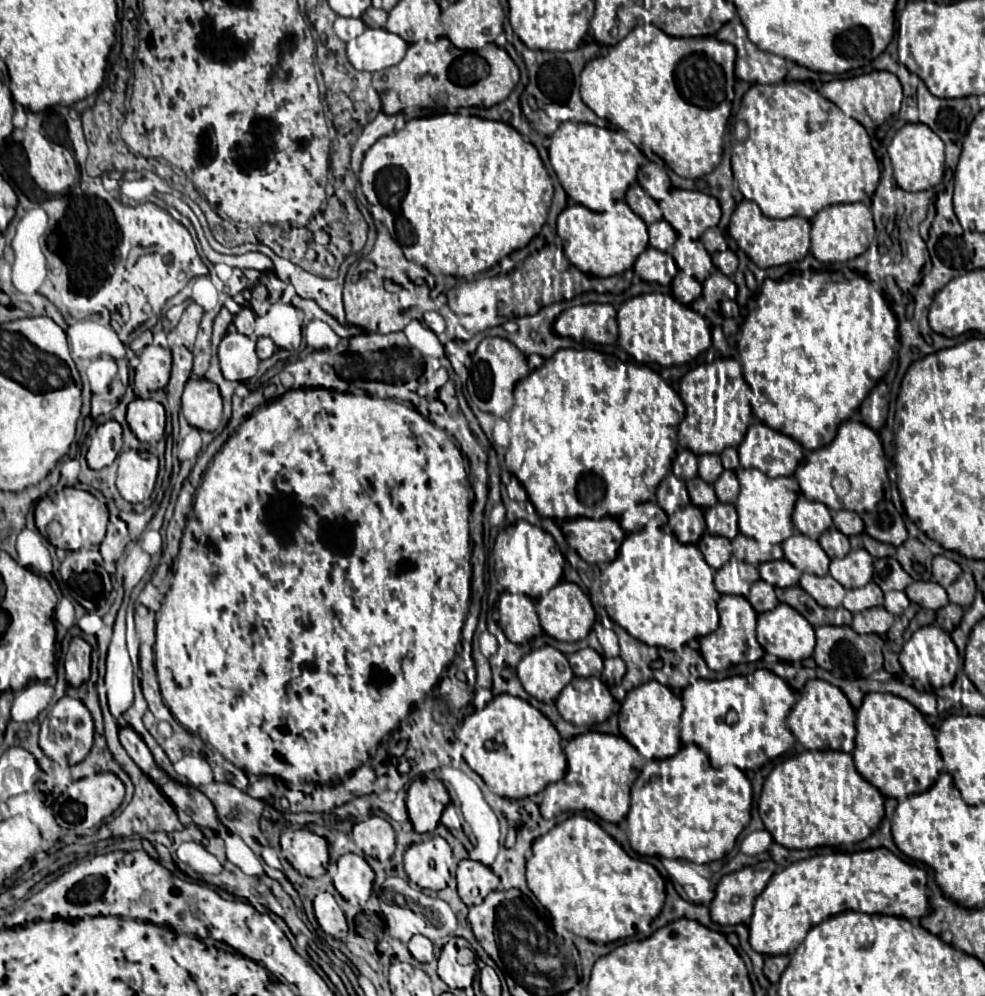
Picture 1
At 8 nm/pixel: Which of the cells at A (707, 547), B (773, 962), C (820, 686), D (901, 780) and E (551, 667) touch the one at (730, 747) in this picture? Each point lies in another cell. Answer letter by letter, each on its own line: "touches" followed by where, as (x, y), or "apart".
A: apart
B: apart
C: touches (786, 721)
D: apart
E: apart

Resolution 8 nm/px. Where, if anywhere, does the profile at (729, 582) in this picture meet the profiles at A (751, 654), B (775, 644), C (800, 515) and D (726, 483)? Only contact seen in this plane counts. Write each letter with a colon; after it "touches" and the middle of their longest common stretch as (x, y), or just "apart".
A: touches (738, 594)
B: apart
C: apart
D: apart

